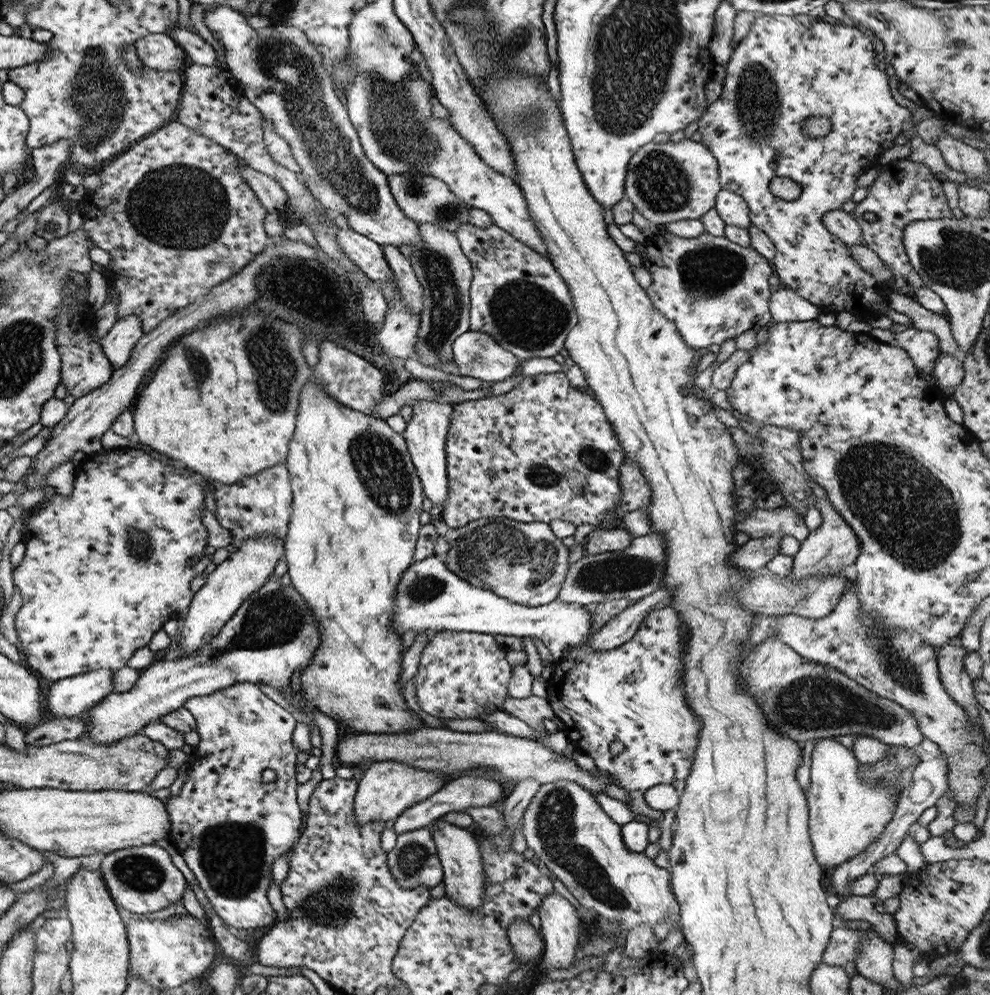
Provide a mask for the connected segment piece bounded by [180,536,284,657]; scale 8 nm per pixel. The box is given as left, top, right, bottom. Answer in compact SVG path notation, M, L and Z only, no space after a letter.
M256 536L246 538L233 553L216 565L215 569L204 578L203 585L191 597L187 610L181 617L180 640L183 656L187 657L193 651L205 647L219 634L237 607L272 576L275 562L281 558L283 552L283 540L280 538Z

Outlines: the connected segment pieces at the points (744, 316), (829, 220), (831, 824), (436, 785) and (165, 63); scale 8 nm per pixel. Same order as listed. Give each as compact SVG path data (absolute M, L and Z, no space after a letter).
M658 232L652 238L652 245L645 246L643 263L649 271L652 283L645 288L647 298L654 310L669 319L687 346L699 350L710 344L720 345L745 330L761 328L771 323L768 301L772 295L769 286L774 281L774 270L770 261L753 248L741 248L729 242L724 236L717 237L703 233L696 238L679 238L667 232Z
M841 209L829 210L822 215L820 223L843 245L861 244L861 229L850 213L843 212Z
M832 737L817 739L811 751L810 760L810 784L807 791L803 791L808 806L809 838L815 860L821 868L834 867L836 864L848 861L856 854L862 853L872 842L875 842L877 837L881 836L882 830L894 813L899 791L883 787L883 783L879 783L879 781L869 783L869 781L861 779L856 771L859 763L854 754Z
M396 760L372 762L363 776L356 780L357 789L355 789L353 799L356 825L373 821L393 820L412 804L421 802L433 795L444 784L443 777L445 775L437 773L437 771L429 772L407 766Z
M148 34L133 44L142 66L160 71L177 71L183 66L186 54L166 34Z

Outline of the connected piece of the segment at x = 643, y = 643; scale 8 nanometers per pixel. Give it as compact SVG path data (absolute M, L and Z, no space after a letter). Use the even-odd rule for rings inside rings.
M601 599L600 601L589 603L584 605L584 609L590 614L590 629L586 634L587 639L583 639L581 646L573 647L573 650L569 654L565 654L561 660L558 660L554 663L554 674L551 674L551 677L545 681L547 688L546 699L551 706L551 710L554 713L554 717L560 720L563 728L560 730L568 738L569 742L573 743L577 750L584 751L587 756L590 756L593 759L593 762L601 775L613 779L615 786L623 789L627 796L629 797L629 802L626 802L628 809L632 812L633 815L644 814L647 818L661 819L663 812L659 810L653 810L649 808L644 801L644 794L651 786L657 786L657 784L669 784L671 787L675 788L678 792L681 792L685 786L686 776L689 774L689 769L692 763L692 756L697 744L698 739L698 728L701 726L699 719L691 713L689 709L689 704L684 700L683 692L683 681L681 681L681 676L683 675L683 663L681 663L681 656L683 656L683 642L684 640L684 628L682 628L682 622L678 614L669 606L659 607L655 610L650 610L645 618L641 619L641 622L638 624L637 630L633 633L633 636L625 644L613 648L611 650L591 650L589 646L589 637L593 636L602 626L610 619L617 616L623 609L627 608L634 600L629 599ZM617 740L623 744L623 749L618 754L611 754L609 752L609 744Z

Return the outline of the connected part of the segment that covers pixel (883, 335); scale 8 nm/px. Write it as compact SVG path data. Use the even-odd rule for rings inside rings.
M909 327L899 333L889 329L872 328L869 334L885 344L904 350L915 368L930 373L938 357L937 337L929 331L920 331Z

